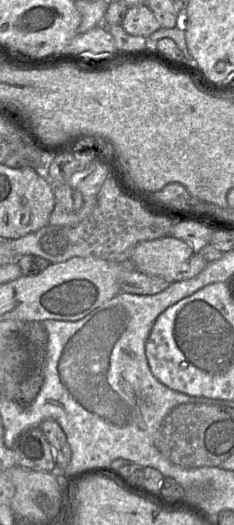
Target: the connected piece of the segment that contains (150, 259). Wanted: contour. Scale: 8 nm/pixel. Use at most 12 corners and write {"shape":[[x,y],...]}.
{"shape":[[171,236],[140,242],[130,260],[169,283],[191,279],[208,264]]}

